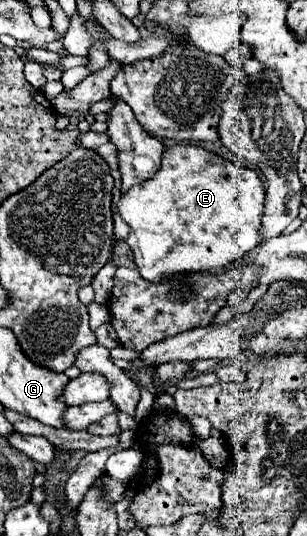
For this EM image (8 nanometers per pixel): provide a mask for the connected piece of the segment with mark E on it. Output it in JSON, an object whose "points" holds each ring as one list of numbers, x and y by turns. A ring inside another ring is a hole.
{"points":[[171,145,163,153,163,165,155,177,131,187,119,201,119,213,131,227,127,245,133,251,135,265,145,281,167,281,177,273,223,273,261,241,261,213,265,189,259,175,239,167,197,145]]}

